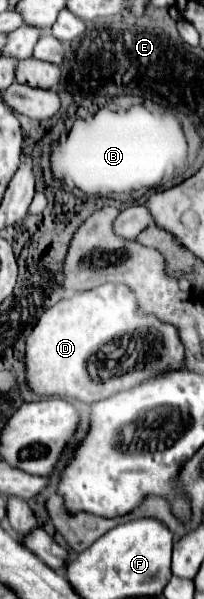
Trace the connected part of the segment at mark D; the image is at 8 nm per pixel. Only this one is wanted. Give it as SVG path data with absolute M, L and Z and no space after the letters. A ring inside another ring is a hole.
M106 283L58 301L54 307L42 313L36 327L26 339L28 385L36 395L58 395L94 403L112 397L114 393L136 387L148 379L178 371L182 365L184 349L178 329L150 313L138 313L134 291L120 283Z

